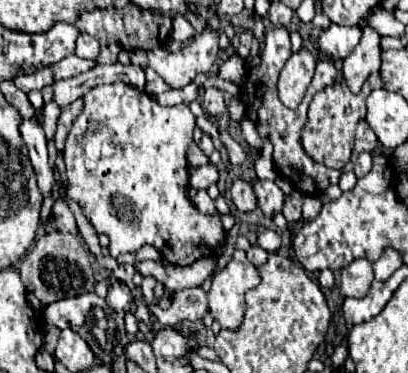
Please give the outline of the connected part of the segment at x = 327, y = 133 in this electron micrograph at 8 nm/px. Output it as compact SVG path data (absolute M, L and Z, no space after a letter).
M371 74L363 86L363 92L357 96L349 92L349 88L345 86L345 80L341 80L341 78L335 82L335 86L329 86L323 92L317 92L315 98L311 100L309 120L303 128L303 138L301 138L307 154L311 154L311 158L315 158L317 162L323 162L325 166L341 170L351 158L353 140L355 140L355 126L367 114L365 98L369 96L371 90L381 88L381 86L383 86L383 82L381 82L379 74Z

